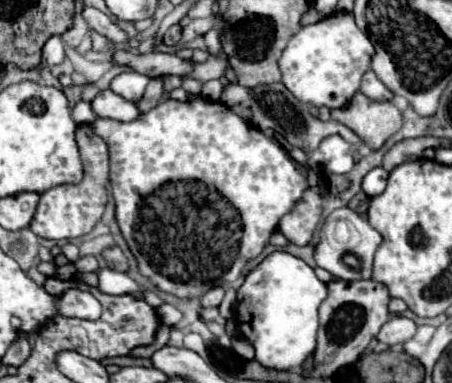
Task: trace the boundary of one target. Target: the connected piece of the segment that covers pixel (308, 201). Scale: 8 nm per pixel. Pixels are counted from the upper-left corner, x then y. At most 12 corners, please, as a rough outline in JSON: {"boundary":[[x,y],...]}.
{"boundary":[[308,187],[282,217],[280,231],[308,245],[322,217],[322,197]]}

